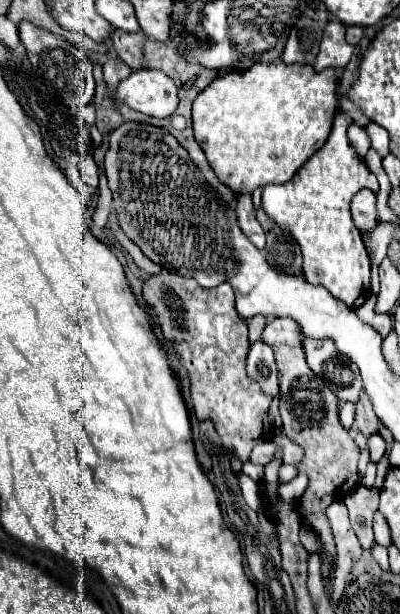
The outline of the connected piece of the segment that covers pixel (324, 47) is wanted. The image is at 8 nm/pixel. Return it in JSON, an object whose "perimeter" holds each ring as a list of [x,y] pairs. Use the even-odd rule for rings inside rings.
{"perimeter":[[[329,17],[329,23],[325,27],[325,35],[319,45],[315,65],[313,65],[315,71],[323,71],[327,67],[343,69],[349,63],[355,47],[345,41],[345,29],[347,27],[341,21],[337,21],[335,17]]]}

